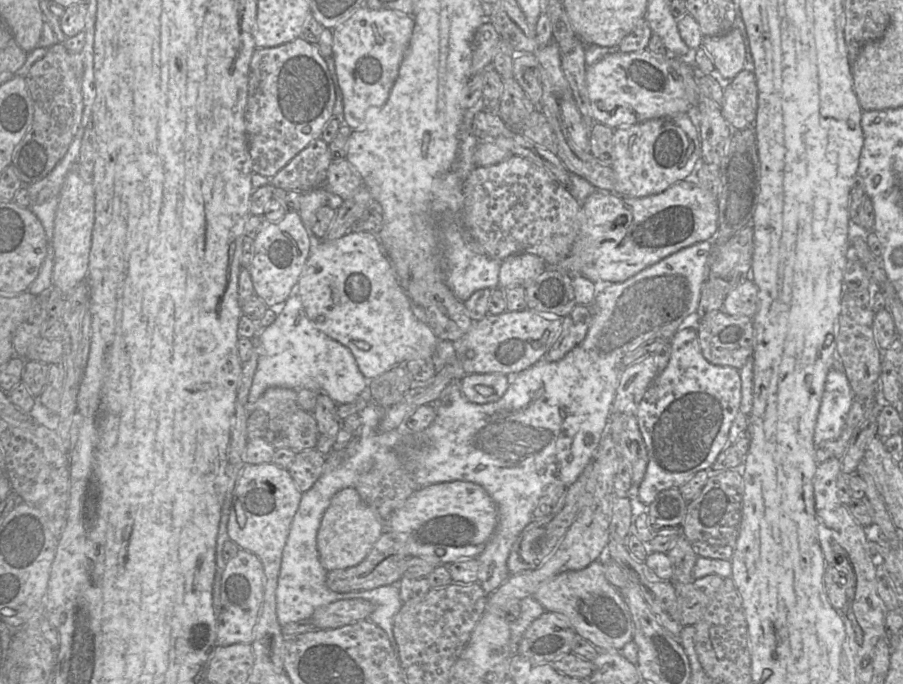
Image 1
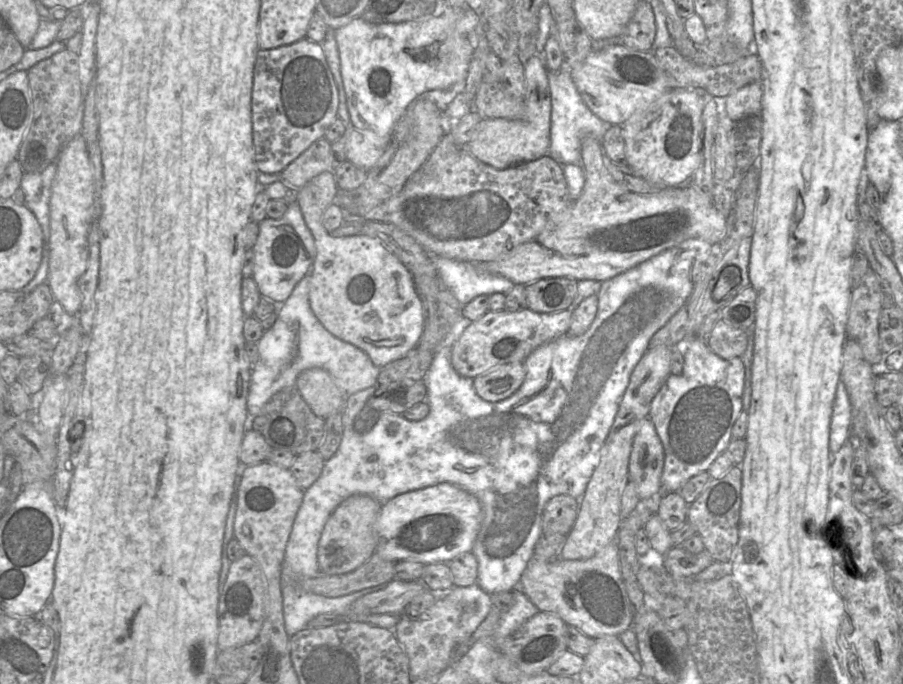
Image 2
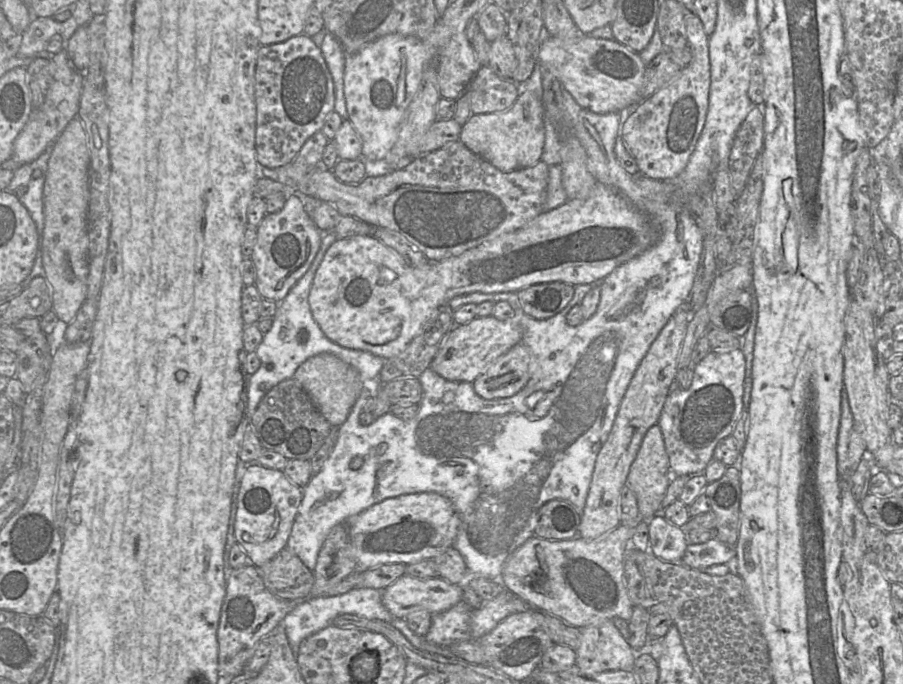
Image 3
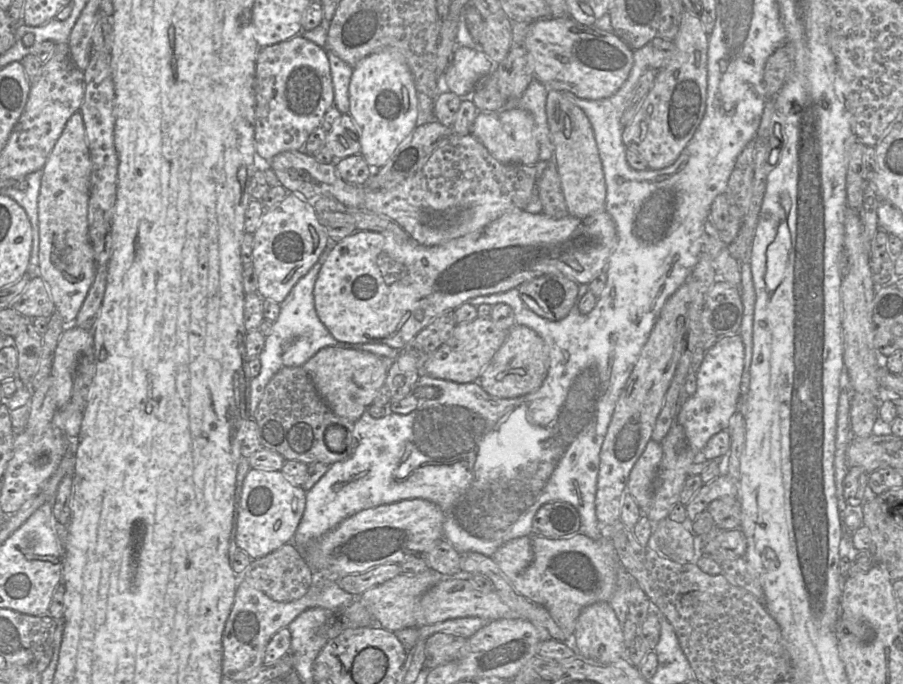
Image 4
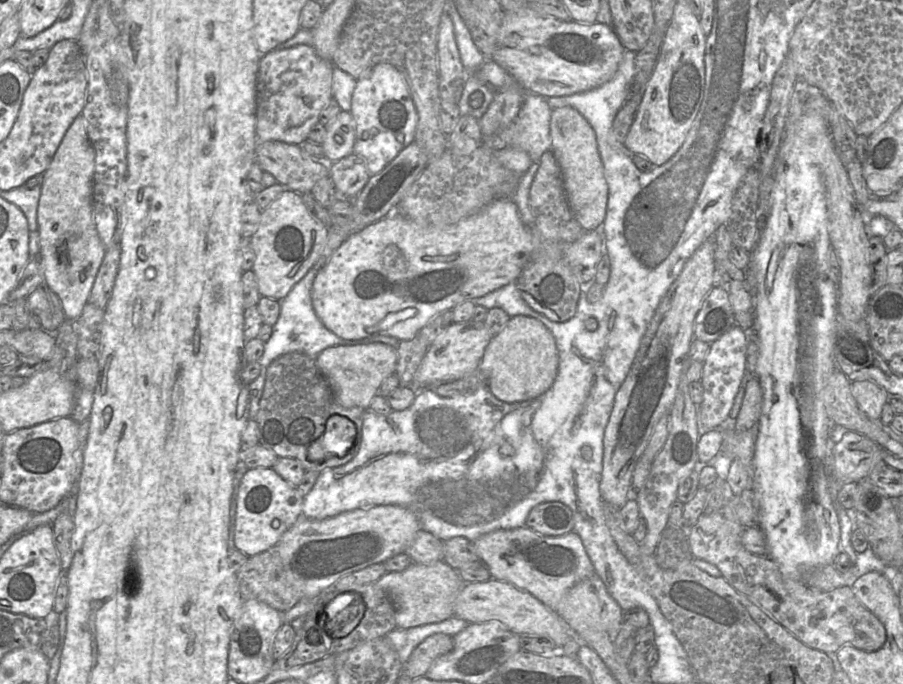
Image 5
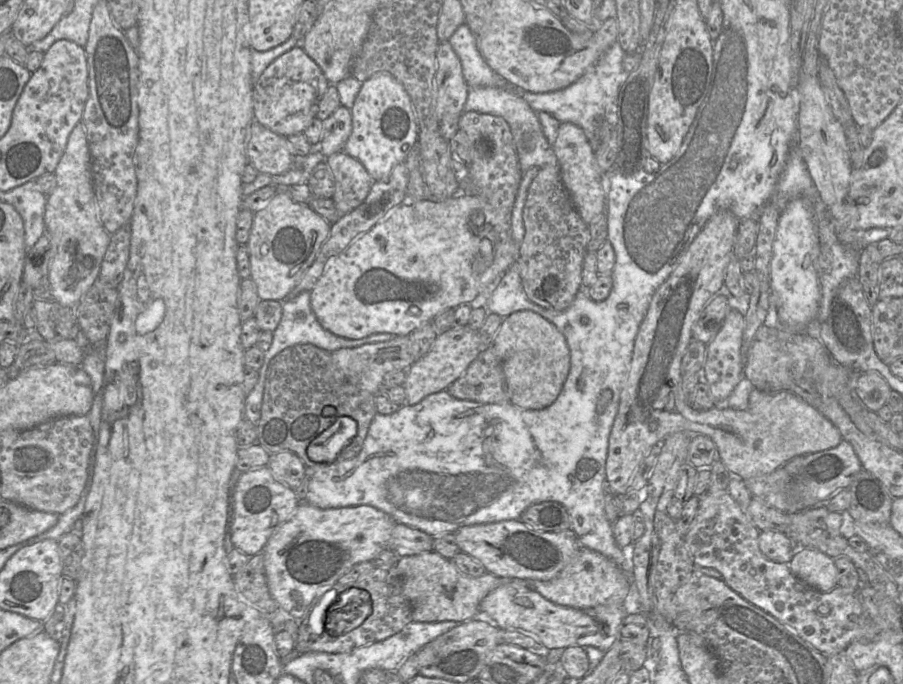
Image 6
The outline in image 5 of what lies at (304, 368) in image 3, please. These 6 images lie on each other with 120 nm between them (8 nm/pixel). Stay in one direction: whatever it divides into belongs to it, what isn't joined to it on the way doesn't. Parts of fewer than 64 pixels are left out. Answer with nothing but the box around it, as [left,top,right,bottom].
[315,343,397,410]

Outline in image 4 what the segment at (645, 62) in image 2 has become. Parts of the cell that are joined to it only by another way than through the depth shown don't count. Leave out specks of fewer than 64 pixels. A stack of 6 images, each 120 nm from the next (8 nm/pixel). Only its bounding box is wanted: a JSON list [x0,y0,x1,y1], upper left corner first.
[525,17,633,100]

